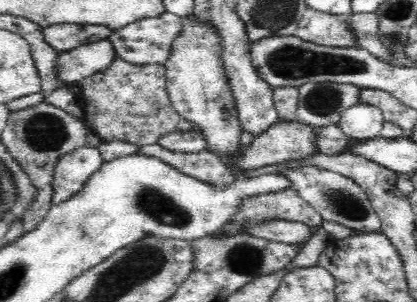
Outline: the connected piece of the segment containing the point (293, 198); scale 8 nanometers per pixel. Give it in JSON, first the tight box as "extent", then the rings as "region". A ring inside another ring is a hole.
{"extent":[215,187,323,235],"region":[[[290,187],[282,191],[246,198],[230,223],[218,230],[215,235],[244,232],[248,223],[266,221],[266,219],[284,219],[316,227],[321,227],[323,223],[323,217],[318,211],[304,201],[298,191]]]}

